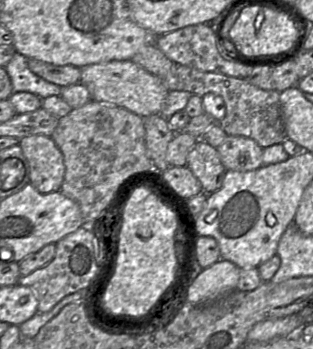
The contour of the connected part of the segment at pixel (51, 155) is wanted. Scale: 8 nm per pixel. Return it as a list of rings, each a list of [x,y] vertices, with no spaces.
[[[31,135],[19,140],[30,167],[30,184],[40,193],[60,191],[65,166],[61,151],[53,139],[45,135]]]

